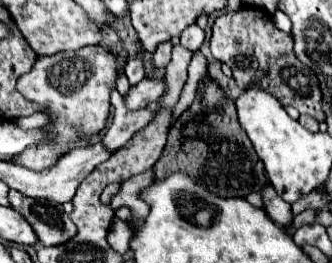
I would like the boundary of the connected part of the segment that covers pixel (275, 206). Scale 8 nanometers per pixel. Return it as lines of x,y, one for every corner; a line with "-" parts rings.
271,183
263,185
263,189
259,191
261,199
263,199
263,209
267,211
267,215
281,227
287,227
291,223
291,205
285,203
283,199
279,199
279,195
275,193
275,189
271,187

